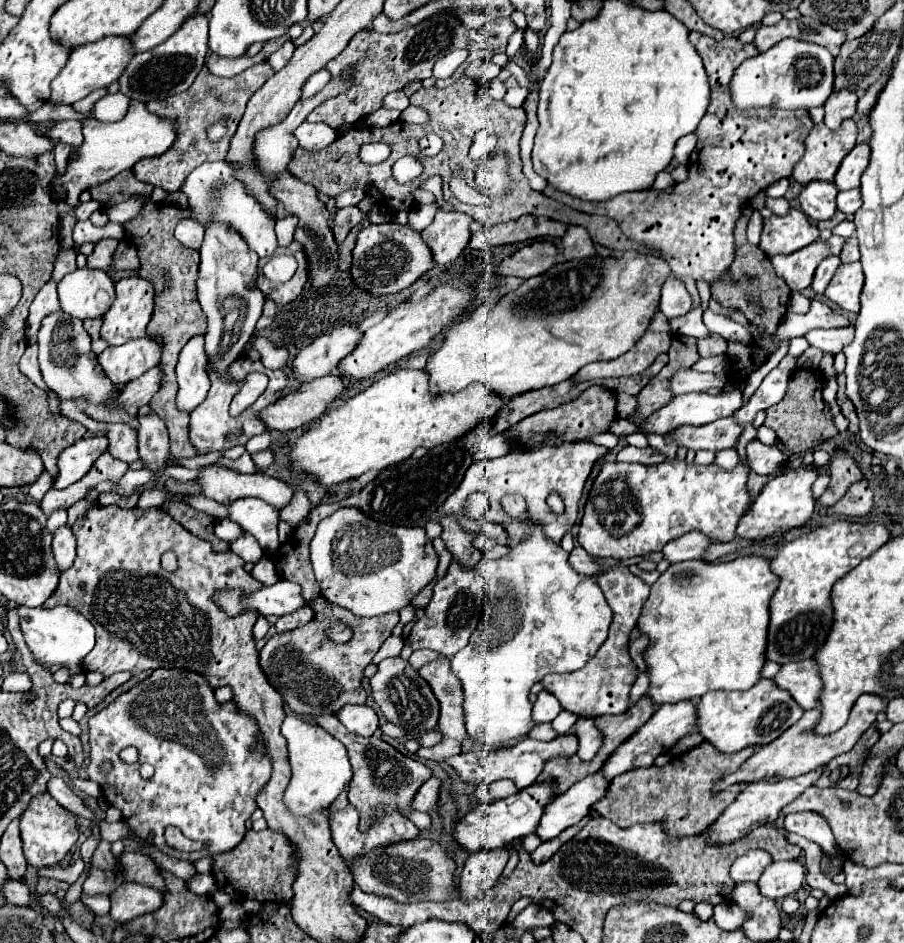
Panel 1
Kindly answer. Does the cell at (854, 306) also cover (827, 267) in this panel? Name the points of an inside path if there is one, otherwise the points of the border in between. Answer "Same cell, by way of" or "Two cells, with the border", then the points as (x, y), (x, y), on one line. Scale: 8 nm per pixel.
Two cells, with the border (823, 294), (824, 290), (826, 290), (826, 288), (828, 287), (830, 280), (832, 280), (832, 276), (834, 276), (836, 270), (841, 266), (841, 264)

